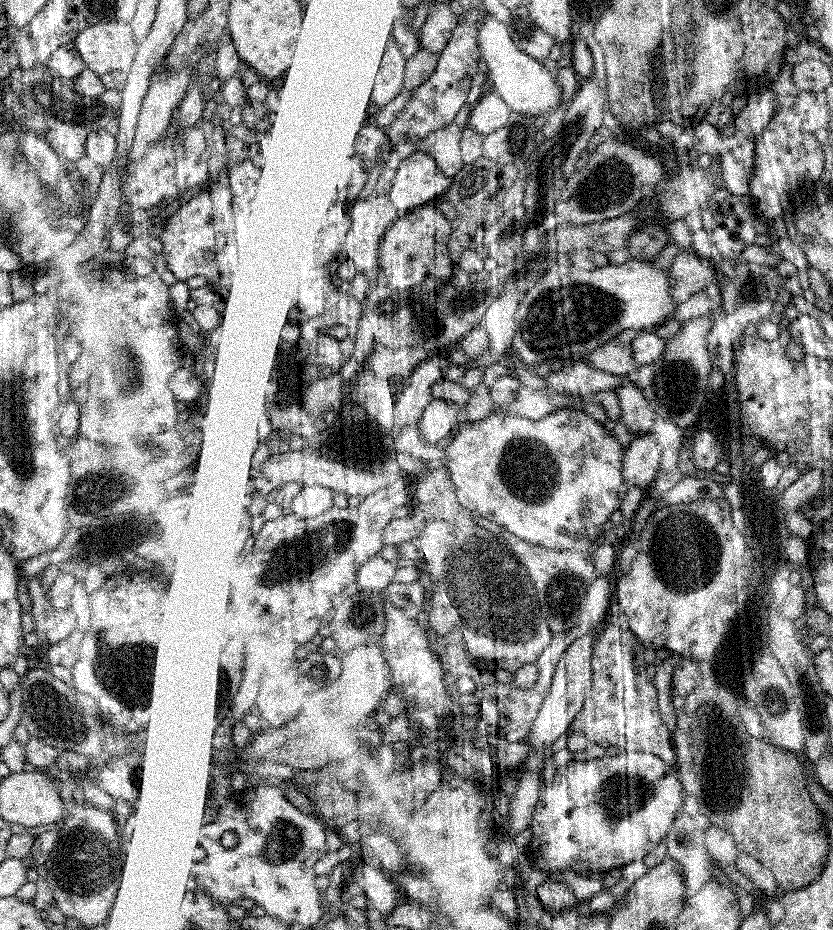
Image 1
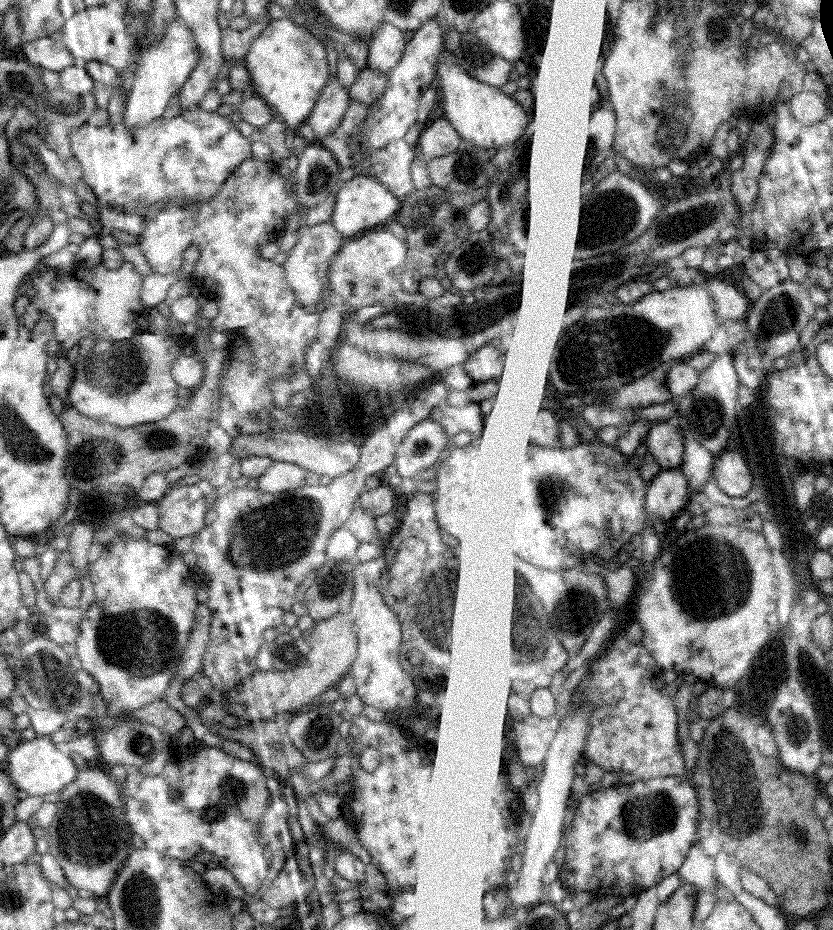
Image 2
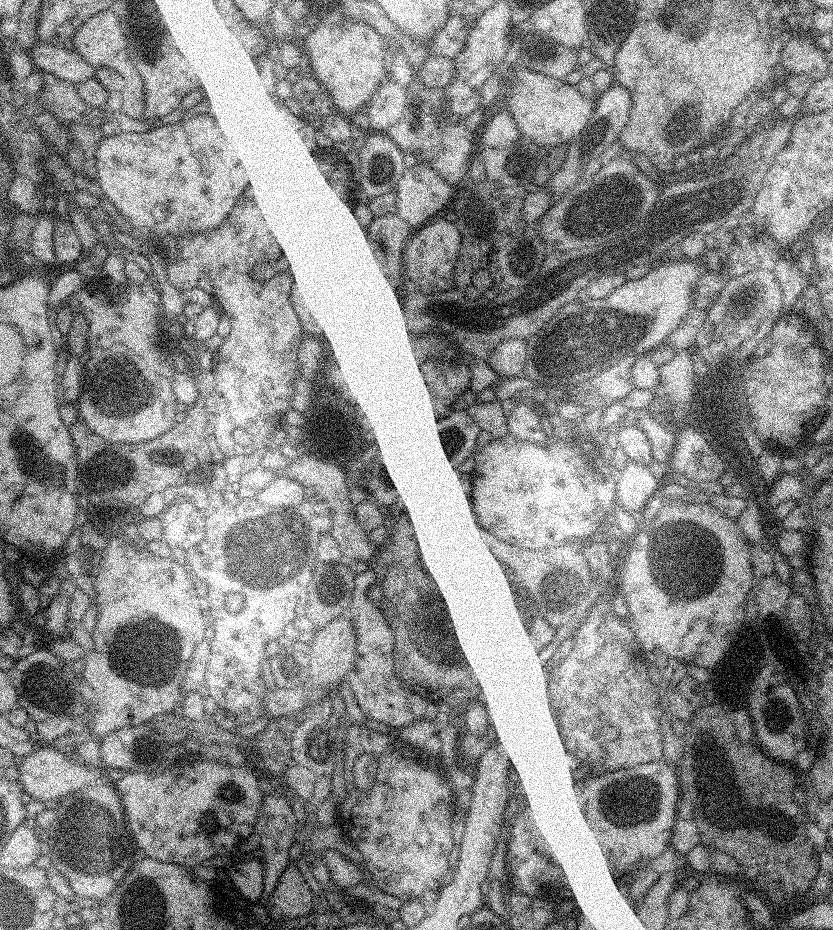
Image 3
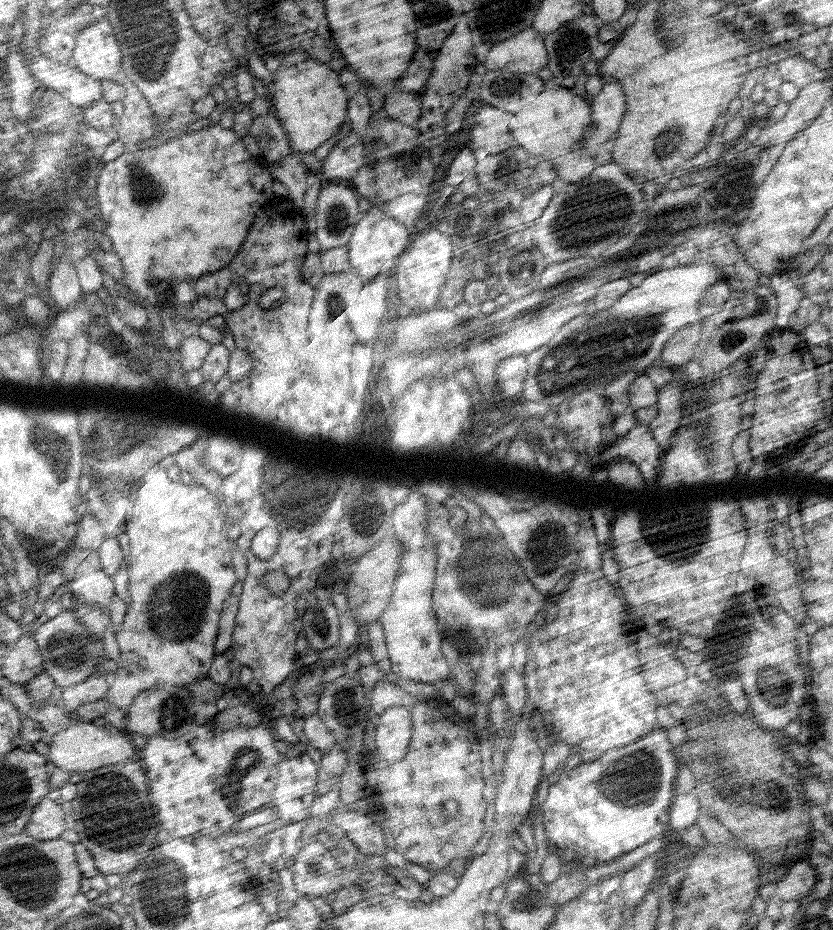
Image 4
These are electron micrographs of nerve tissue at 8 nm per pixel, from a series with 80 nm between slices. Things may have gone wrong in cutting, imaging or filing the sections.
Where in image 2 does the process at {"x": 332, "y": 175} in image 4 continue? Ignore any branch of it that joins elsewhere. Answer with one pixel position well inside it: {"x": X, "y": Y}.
{"x": 331, "y": 110}

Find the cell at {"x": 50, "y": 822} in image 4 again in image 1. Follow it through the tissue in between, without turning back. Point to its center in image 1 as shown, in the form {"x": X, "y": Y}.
{"x": 5, "y": 882}

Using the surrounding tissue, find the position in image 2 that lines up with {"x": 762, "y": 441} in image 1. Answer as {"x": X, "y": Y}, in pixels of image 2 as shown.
{"x": 793, "y": 467}

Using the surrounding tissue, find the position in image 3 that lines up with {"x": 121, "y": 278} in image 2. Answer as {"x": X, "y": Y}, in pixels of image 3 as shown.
{"x": 147, "y": 292}

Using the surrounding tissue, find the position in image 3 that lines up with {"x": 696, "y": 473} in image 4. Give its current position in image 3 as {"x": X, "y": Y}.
{"x": 704, "y": 446}

